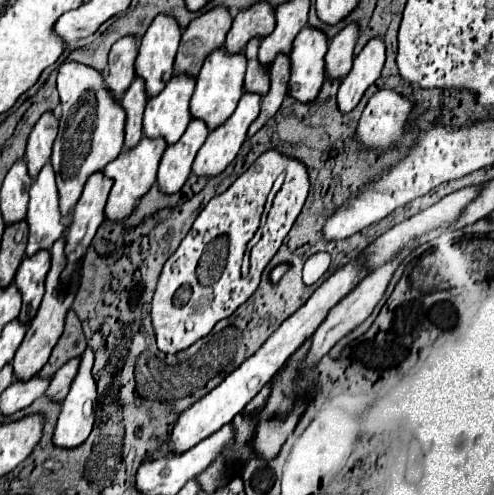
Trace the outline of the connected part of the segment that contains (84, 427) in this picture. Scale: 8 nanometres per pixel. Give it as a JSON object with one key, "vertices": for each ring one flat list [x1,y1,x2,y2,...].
{"vertices":[[87,348,81,356,77,376,71,384,69,394,63,400,55,432,53,432,53,444,57,448,77,448,83,444,93,428,93,414,87,412,87,406,97,400,97,388,95,380,91,376,93,368,93,350]]}

